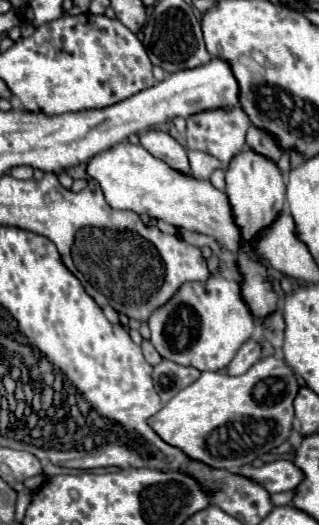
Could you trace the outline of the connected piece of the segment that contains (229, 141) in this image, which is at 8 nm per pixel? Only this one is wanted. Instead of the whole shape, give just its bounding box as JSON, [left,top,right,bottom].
[186,108,248,164]

